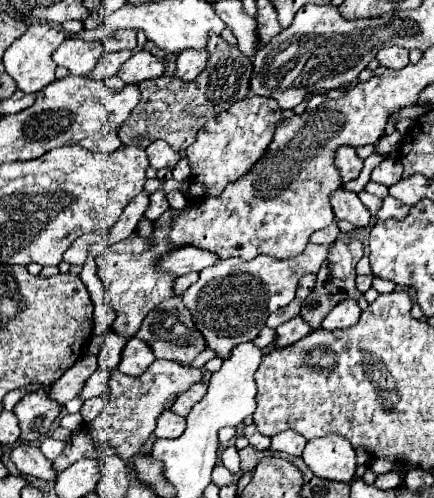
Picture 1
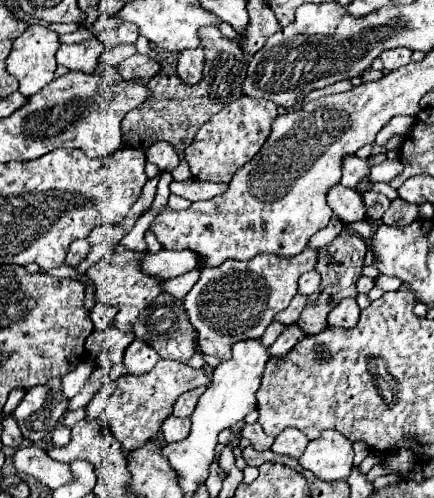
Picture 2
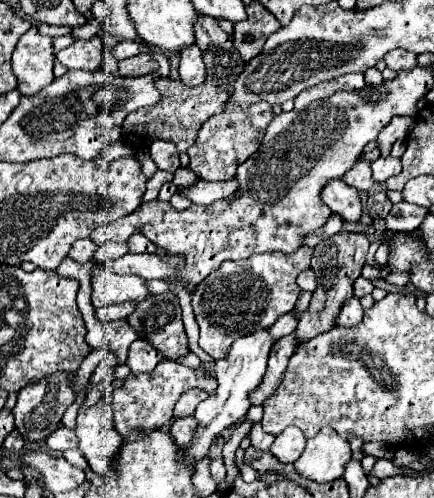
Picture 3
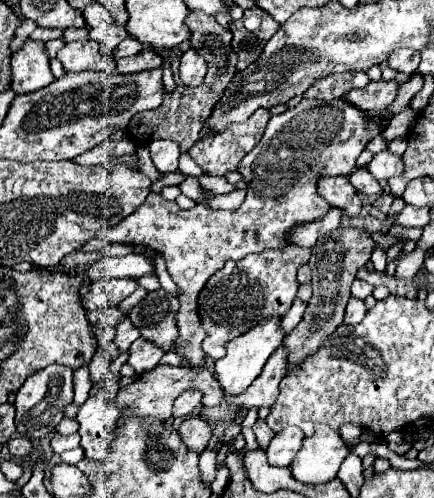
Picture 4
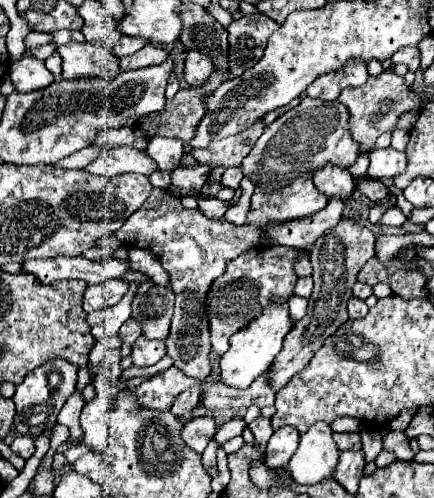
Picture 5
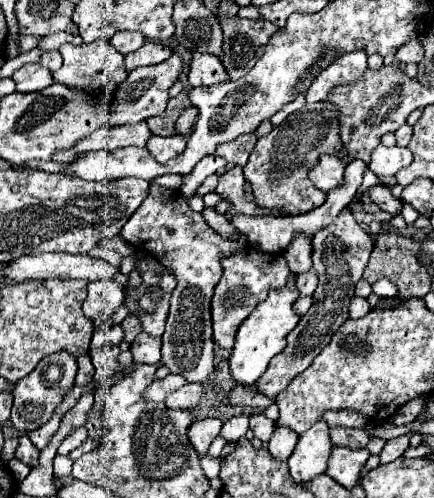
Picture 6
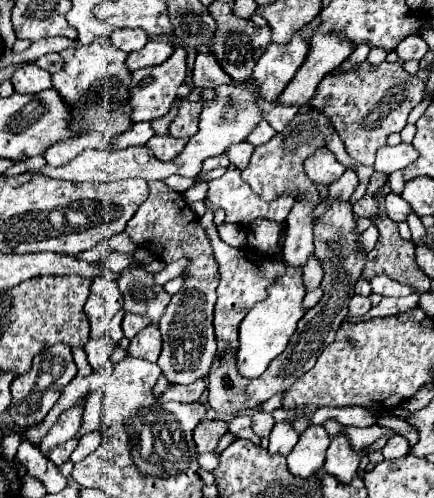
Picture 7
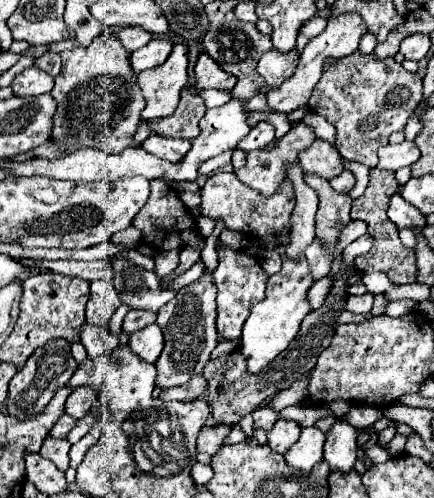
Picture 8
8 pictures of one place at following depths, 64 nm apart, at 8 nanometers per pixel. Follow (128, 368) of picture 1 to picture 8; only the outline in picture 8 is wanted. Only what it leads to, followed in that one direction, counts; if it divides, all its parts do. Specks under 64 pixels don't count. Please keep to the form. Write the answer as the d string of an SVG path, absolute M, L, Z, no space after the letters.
M150 324L130 336L128 346L132 348L134 354L138 354L142 360L154 364L164 348L164 336L158 324Z

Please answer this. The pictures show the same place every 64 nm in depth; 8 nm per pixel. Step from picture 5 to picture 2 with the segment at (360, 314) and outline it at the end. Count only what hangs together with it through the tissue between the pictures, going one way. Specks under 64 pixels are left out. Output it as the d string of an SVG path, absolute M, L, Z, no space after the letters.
M354 298L342 300L328 316L330 326L342 326L342 328L354 328L360 318L360 308Z

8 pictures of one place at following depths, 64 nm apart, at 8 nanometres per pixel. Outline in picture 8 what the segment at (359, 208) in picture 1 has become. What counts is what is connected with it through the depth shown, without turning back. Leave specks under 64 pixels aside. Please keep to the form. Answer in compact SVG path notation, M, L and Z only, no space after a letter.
M316 138L314 144L300 152L298 160L304 172L314 172L328 180L332 180L332 176L338 176L344 170L342 156L338 154L338 150L330 142L320 138Z

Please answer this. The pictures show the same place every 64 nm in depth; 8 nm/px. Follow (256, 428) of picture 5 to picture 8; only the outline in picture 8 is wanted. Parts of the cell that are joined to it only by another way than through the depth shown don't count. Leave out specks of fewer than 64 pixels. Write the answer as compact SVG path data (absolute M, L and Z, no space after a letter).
M262 406L262 408L256 408L256 412L252 412L252 418L258 428L264 428L268 432L274 426L274 422L280 418L280 412L272 410L270 406Z

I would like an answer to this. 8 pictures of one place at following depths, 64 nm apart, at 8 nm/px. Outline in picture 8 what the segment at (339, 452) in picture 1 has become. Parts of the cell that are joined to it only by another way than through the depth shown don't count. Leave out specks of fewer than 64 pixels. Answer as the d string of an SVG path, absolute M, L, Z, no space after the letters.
M310 426L310 428L302 428L302 434L298 438L296 444L292 444L292 448L284 454L286 464L298 470L310 470L314 464L318 464L322 460L322 452L324 452L324 432Z

